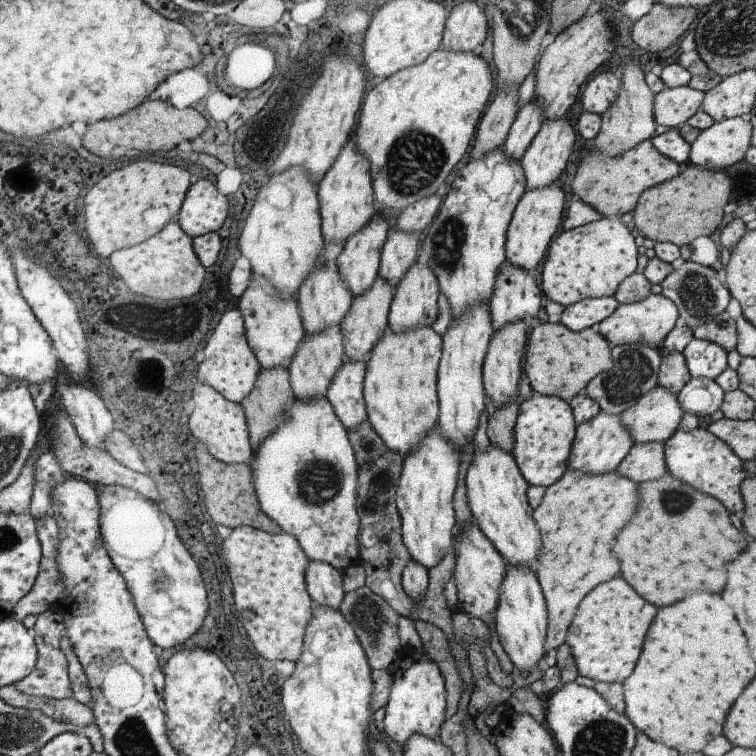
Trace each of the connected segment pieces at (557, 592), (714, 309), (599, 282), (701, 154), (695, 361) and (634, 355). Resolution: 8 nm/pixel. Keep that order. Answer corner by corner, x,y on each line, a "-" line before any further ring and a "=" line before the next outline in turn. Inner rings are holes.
568,470
545,493
533,517
542,533
542,551
537,577
544,591
549,613
545,649
566,643
569,626
582,598
598,585
620,574
620,562
612,554
612,542
638,510
638,483
617,470
608,474
584,474
=
680,261
674,267
674,272
668,274
660,283
661,293
675,302
678,307
679,318
684,318
686,326
694,332
698,326
704,326
708,322
714,322
730,302
730,291
724,287
724,283
718,280
718,274
714,268
706,268
692,261
=
602,217
577,229
563,230
558,238
554,238
548,258
540,267
542,290
548,301
566,307
581,300
612,297
622,281
636,273
638,248
635,231
620,217
=
745,116
715,122
700,131
690,145
689,163
719,171
738,164
751,145
752,131
752,123
=
693,338
682,352
691,378
715,380
729,366
727,352
709,340
=
636,343
618,345
613,348
613,369
598,374
586,386
586,394
600,407
602,412
620,415
628,410
641,396
658,385
659,366
662,356
657,348
647,344

